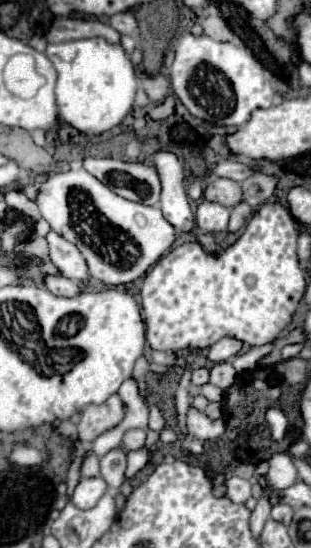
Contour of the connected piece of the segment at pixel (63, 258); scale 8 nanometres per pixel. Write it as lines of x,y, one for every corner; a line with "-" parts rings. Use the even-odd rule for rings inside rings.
50,232
46,240
50,244
50,260
62,272
62,276
84,282
88,278
88,266
80,250
56,232

